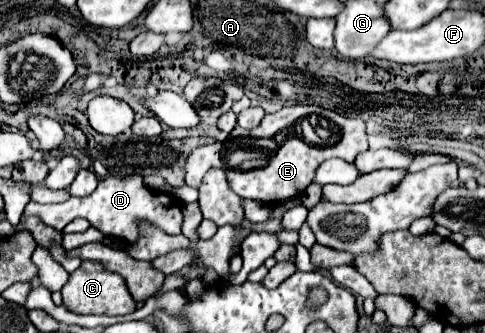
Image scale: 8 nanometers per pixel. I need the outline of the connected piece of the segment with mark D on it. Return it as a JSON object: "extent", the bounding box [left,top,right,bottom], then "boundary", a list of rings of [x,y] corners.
{"extent":[23,174,183,244],"boundary":[[[139,174],[125,176],[125,178],[105,176],[99,182],[97,190],[87,198],[69,198],[67,202],[61,202],[61,204],[29,202],[23,210],[23,218],[29,218],[29,216],[37,216],[39,220],[43,220],[47,226],[55,230],[63,230],[75,218],[85,218],[91,222],[93,228],[101,230],[105,236],[123,238],[129,244],[135,244],[139,240],[141,222],[147,222],[163,230],[165,234],[181,234],[181,224],[183,224],[183,214],[181,214],[181,206],[177,198],[171,194],[163,194],[163,192],[147,188]]]}

